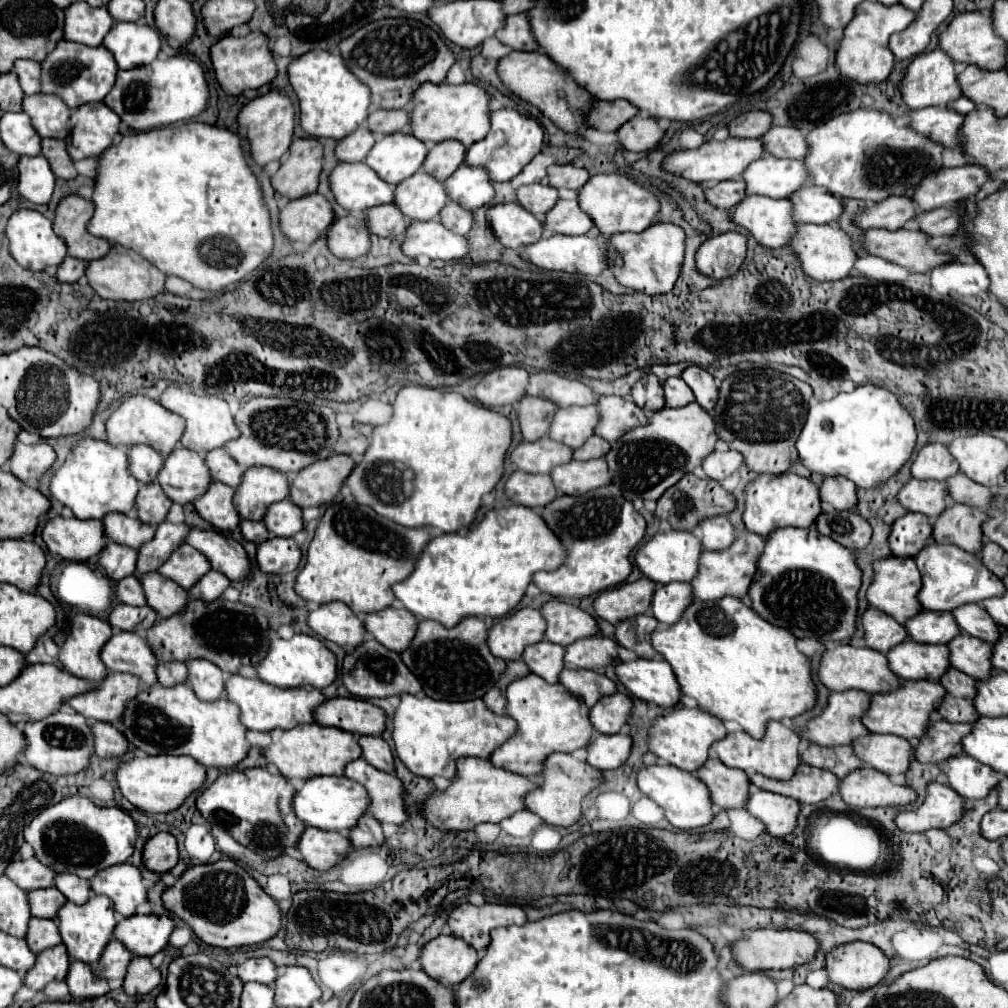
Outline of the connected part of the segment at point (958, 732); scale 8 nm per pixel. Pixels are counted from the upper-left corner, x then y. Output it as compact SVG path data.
M946 720L932 722L926 736L920 738L920 744L916 746L916 760L918 762L930 762L930 764L942 764L958 754L962 754L962 738L972 732L972 724L952 724Z

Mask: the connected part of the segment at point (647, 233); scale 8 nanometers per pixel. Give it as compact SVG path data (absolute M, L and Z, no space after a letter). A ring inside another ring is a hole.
M652 224L648 226L644 232L640 234L630 234L630 232L622 232L622 234L614 234L610 236L610 248L620 252L622 256L622 266L614 268L614 278L632 290L644 292L644 294L666 294L674 288L678 274L680 274L680 266L684 260L684 230L676 224Z

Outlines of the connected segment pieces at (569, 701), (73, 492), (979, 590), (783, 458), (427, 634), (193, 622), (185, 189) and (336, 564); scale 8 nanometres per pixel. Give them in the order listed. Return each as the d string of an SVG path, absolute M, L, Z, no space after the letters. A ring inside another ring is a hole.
M530 674L530 676L514 680L506 690L506 698L508 698L506 714L518 722L518 734L514 738L510 738L510 742L506 742L498 750L494 750L490 760L498 768L506 768L506 770L522 774L526 778L538 778L538 774L544 770L544 760L550 754L574 752L576 748L586 748L590 744L590 740L594 740L594 736L598 734L590 722L590 708L580 698L574 698L562 684L548 684L540 676Z
M84 438L72 450L66 464L52 476L50 492L64 506L68 506L76 518L104 518L110 512L128 514L136 508L136 494L140 482L128 470L128 454L108 442Z
M932 544L920 554L916 554L916 564L922 574L922 590L920 604L924 610L954 610L964 604L980 604L988 598L1002 596L1006 592L1004 582L994 576L978 556L964 552L952 544Z
M750 368L728 376L716 404L718 436L744 456L756 474L784 474L798 460L796 438L808 416L810 384L772 368Z
M464 618L454 628L444 628L434 620L420 622L412 646L402 652L402 660L422 680L426 696L448 702L482 698L506 670L506 660L492 656L488 648L488 626L482 618Z
M220 598L208 604L202 600L190 600L182 614L156 622L148 630L146 640L150 648L156 652L156 656L164 662L170 660L186 662L194 658L204 658L214 662L224 672L236 674L240 666L244 664L254 666L266 658L270 648L266 632L268 632L268 618L262 616L256 608L246 606L242 602L230 602Z
M184 122L184 124L174 124L174 126L166 126L166 128L156 128L156 130L148 130L148 132L134 132L134 134L122 136L122 140L118 144L112 144L98 158L98 170L96 170L96 180L94 180L92 202L94 202L94 216L88 222L88 232L90 234L94 234L98 238L104 238L104 240L110 240L114 244L120 244L120 246L140 254L152 266L156 266L160 272L180 276L180 278L188 280L198 290L216 292L216 290L226 288L228 284L240 282L254 268L258 268L272 252L274 238L272 238L272 228L270 228L270 214L268 214L268 208L262 200L260 184L254 178L254 174L252 174L252 170L246 162L246 154L240 146L238 136L230 130L226 130L226 128L200 124L200 122Z
M332 502L308 548L308 562L296 578L296 592L314 604L340 600L356 614L380 612L394 604L392 584L406 580L426 542L432 538L428 528L406 528L378 516L372 508L354 502Z

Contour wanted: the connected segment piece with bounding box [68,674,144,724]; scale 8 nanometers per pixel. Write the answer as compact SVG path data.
M108 674L98 688L90 694L80 694L68 700L68 704L82 716L118 724L124 718L126 704L144 690L144 684L134 674Z

